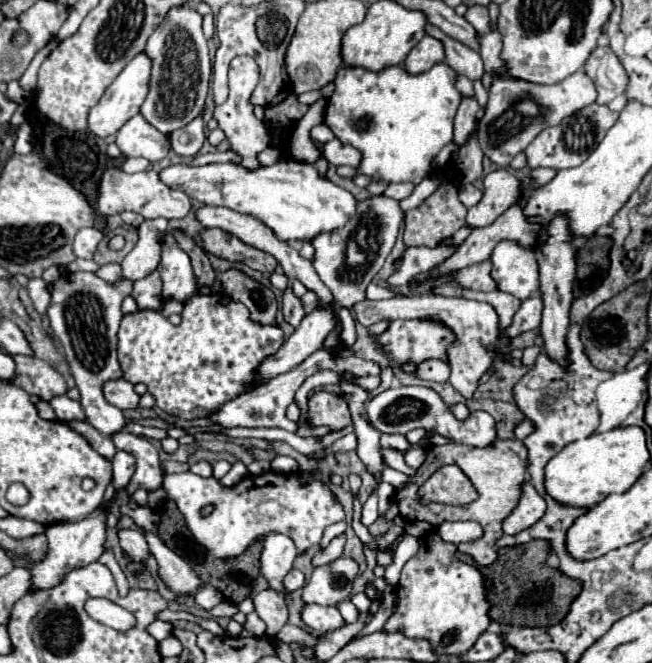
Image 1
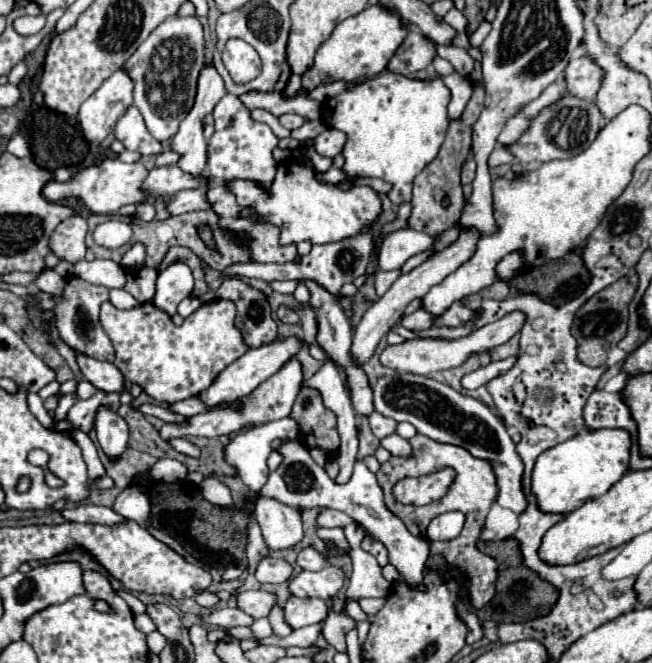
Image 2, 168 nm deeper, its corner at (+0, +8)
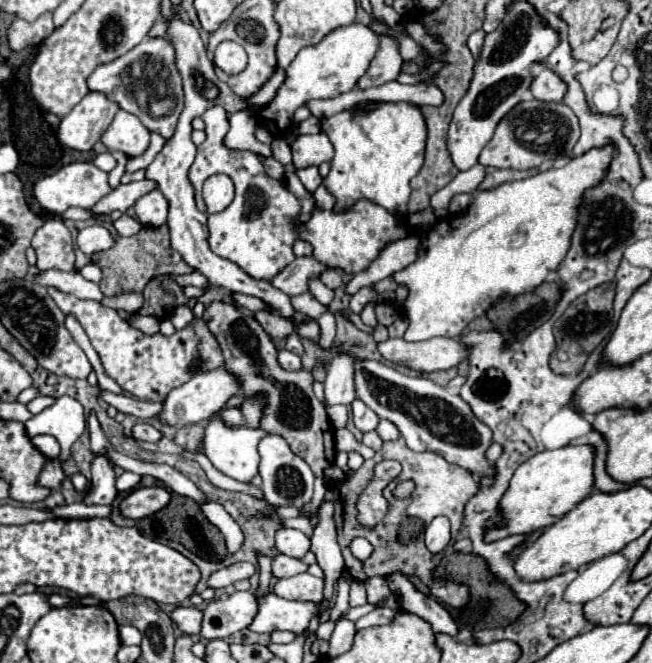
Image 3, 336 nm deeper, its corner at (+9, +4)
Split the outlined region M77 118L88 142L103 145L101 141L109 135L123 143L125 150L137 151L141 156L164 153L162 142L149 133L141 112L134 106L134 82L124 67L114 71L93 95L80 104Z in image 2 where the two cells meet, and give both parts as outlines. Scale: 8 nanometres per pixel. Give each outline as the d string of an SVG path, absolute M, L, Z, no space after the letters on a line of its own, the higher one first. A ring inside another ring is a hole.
M121 67L114 71L93 95L80 104L77 118L86 141L103 145L104 142L101 141L107 135L111 137L114 134L117 121L125 115L131 105L134 105L134 82L124 67Z
M134 105L117 121L112 137L123 143L125 150L137 151L141 156L164 153L162 142L149 133L141 112Z

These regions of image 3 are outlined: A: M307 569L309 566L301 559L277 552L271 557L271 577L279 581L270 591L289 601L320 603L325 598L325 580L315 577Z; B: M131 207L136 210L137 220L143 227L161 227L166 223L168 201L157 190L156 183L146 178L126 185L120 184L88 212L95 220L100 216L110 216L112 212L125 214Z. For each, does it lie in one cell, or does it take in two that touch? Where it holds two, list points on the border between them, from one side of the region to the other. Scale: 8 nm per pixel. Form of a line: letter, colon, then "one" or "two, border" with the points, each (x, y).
A: two, border (306, 572), (292, 576), (278, 579)
B: two, border (156, 189), (145, 192), (135, 201), (133, 206)

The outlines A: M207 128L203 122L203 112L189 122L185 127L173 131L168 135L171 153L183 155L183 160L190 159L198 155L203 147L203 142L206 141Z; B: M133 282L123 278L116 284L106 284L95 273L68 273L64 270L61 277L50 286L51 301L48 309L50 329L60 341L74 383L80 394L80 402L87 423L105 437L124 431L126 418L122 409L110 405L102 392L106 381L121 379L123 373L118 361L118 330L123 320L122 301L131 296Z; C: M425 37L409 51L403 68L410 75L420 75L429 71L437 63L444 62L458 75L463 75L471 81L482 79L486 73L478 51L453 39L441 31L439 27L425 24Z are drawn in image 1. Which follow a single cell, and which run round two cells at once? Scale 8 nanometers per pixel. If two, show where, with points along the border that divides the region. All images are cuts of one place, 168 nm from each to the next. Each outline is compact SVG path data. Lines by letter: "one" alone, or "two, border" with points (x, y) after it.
A: one
B: one
C: two, border (425, 34), (433, 36), (441, 43), (444, 61)

